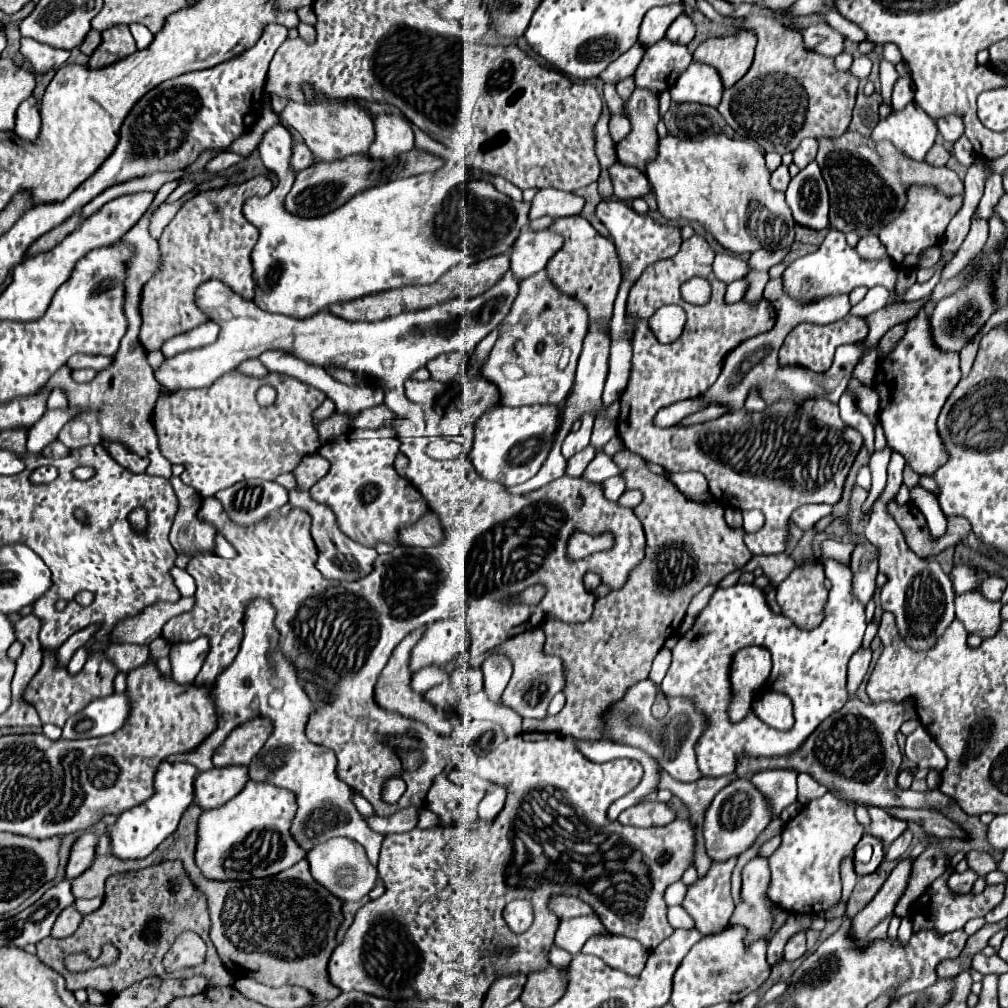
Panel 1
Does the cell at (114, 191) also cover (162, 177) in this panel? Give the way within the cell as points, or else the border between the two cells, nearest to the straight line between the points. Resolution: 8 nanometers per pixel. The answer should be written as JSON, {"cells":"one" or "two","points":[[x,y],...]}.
{"cells":"one","points":[[138,184]]}

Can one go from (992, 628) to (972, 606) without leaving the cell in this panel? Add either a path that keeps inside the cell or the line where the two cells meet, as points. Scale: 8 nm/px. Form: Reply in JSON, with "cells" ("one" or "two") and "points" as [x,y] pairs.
{"cells":"one","points":[[986,611]]}

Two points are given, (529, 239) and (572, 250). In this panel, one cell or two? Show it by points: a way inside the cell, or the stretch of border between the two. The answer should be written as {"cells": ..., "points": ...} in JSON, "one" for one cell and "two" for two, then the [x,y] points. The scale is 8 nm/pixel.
{"cells":"two","points":[[545,269],[550,258],[553,258],[564,245],[562,234],[554,232],[549,227]]}

